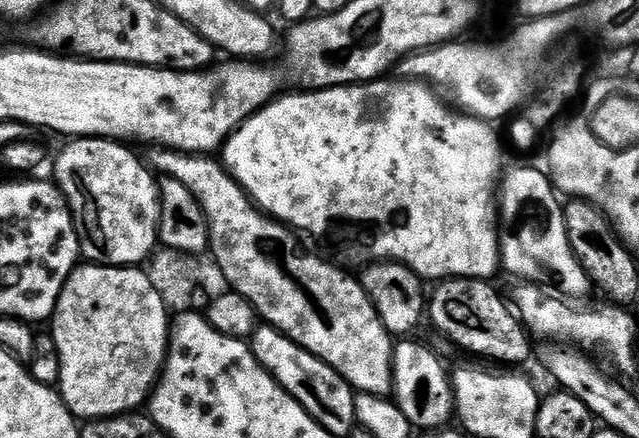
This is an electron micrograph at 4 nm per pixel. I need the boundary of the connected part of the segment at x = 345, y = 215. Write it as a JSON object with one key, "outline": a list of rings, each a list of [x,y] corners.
{"outline":[[[378,78],[363,84],[345,84],[341,88],[318,88],[308,90],[309,92],[297,92],[294,96],[278,95],[251,118],[244,120],[225,141],[225,171],[244,188],[260,211],[272,216],[274,220],[280,220],[298,233],[310,232],[315,239],[322,240],[337,255],[336,263],[346,269],[361,270],[378,262],[392,262],[405,265],[425,282],[440,282],[458,276],[471,276],[475,280],[493,278],[497,268],[499,272],[502,267],[501,236],[497,232],[497,222],[499,223],[499,177],[503,167],[501,168],[501,140],[493,129],[496,127],[490,121],[478,120],[476,116],[462,114],[457,110],[449,112],[450,105],[442,102],[438,93],[424,82],[404,78],[389,79]]]}

